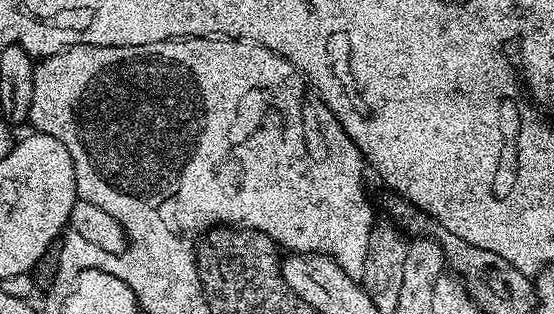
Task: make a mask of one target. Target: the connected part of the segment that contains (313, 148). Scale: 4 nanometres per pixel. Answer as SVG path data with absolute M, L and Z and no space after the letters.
M186 36L184 38L174 38L163 42L151 42L147 46L91 46L90 44L76 44L74 48L63 48L59 54L47 56L36 61L33 70L33 85L31 86L31 110L29 111L28 123L36 131L49 134L54 138L59 138L67 151L71 154L71 162L74 163L74 178L77 183L77 195L80 199L91 202L92 205L99 206L102 210L107 210L112 218L117 218L122 224L122 228L128 236L128 245L137 244L137 264L145 264L145 272L169 272L169 280L191 280L197 273L197 246L202 235L211 228L218 226L228 226L230 228L252 228L254 232L267 234L273 243L290 253L295 252L318 252L320 256L329 256L339 265L349 276L360 278L363 274L363 261L367 258L367 238L371 238L371 230L375 223L373 208L369 205L369 200L365 197L365 172L367 165L362 156L359 146L345 133L343 126L331 114L331 110L307 87L304 76L298 72L297 68L290 60L284 60L277 52L267 50L262 44L253 44L250 40L227 40L224 38L210 38L207 36Z

